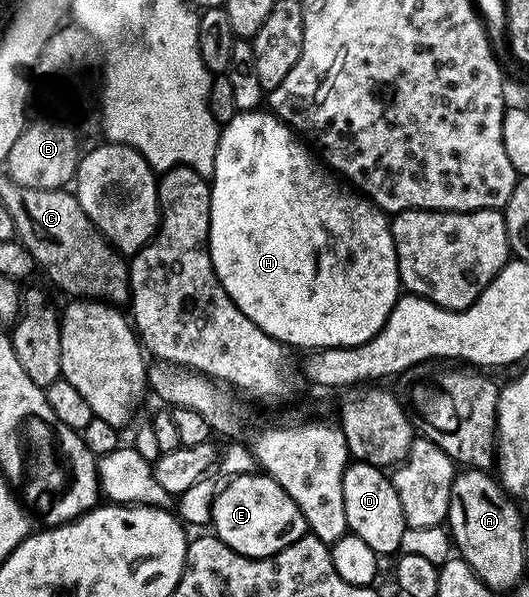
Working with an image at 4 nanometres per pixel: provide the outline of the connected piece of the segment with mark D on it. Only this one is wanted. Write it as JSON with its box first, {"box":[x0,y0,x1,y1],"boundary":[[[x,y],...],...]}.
{"box":[341,462,408,558],"boundary":[[[351,462],[343,475],[341,494],[345,498],[345,518],[350,535],[361,538],[361,542],[368,544],[380,557],[386,558],[390,552],[398,553],[402,534],[408,527],[392,477],[382,467]]]}

